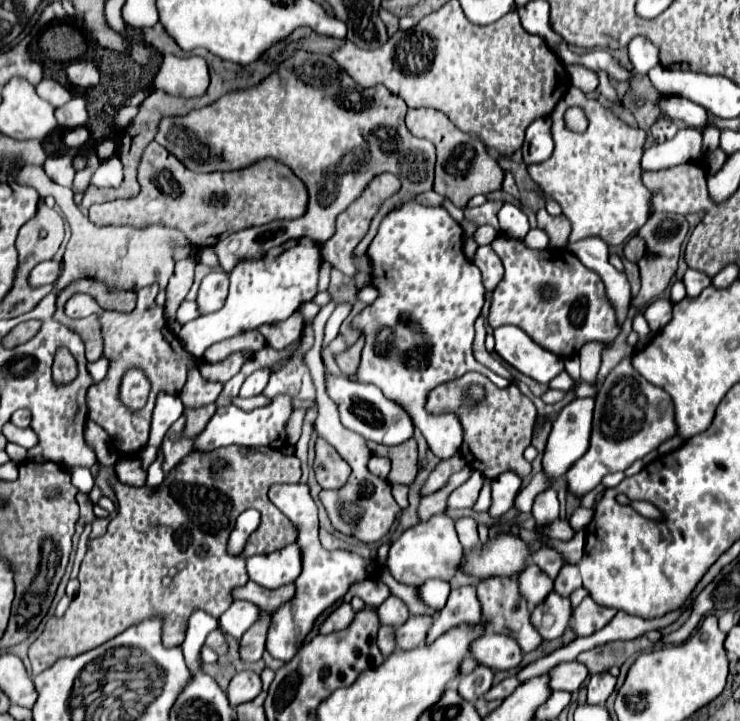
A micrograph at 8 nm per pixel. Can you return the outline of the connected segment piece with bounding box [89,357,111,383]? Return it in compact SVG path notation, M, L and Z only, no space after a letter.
M101 357L99 361L95 361L95 363L89 363L89 371L91 371L91 375L93 375L93 379L95 379L95 383L97 381L101 381L103 379L103 375L107 375L107 369L109 369L109 359L107 357Z

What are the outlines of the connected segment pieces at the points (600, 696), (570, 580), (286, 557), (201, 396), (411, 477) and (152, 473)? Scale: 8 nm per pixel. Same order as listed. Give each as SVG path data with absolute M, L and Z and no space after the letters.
M611 673L591 675L591 679L587 683L587 703L589 705L605 705L607 697L615 689L615 681L617 679Z
M565 565L559 571L559 575L555 577L555 593L559 593L561 597L569 597L579 587L581 587L579 567L577 565Z
M291 543L269 555L255 555L247 559L249 579L265 589L279 589L287 583L295 583L301 575L301 547Z
M191 367L187 371L187 383L185 383L183 391L179 393L179 397L187 409L197 409L197 407L215 403L217 397L221 395L221 391L223 391L223 383L207 381L201 377L197 367Z
M407 439L401 445L395 447L385 447L379 443L367 443L369 449L375 455L383 455L389 457L393 461L393 473L389 473L389 481L395 485L411 485L415 481L417 475L417 441L415 439Z
M161 449L157 451L157 459L149 465L147 473L149 473L149 477L147 477L147 485L155 487L155 485L159 485L159 483L163 481L165 473L163 473L163 451L161 451Z

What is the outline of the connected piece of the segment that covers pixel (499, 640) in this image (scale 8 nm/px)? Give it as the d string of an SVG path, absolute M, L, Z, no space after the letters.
M489 631L477 637L469 645L469 651L479 665L489 667L493 671L513 669L521 663L521 657L523 657L523 653L519 651L519 645L511 637L495 635Z

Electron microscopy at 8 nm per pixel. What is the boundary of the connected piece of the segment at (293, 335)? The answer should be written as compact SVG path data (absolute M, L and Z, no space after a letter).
M297 311L297 315L291 315L291 319L287 323L279 323L279 327L271 329L271 327L261 327L259 329L263 333L263 337L267 339L267 343L281 351L285 349L287 345L291 345L293 341L299 341L301 339L301 331L303 331L303 317L301 313Z

